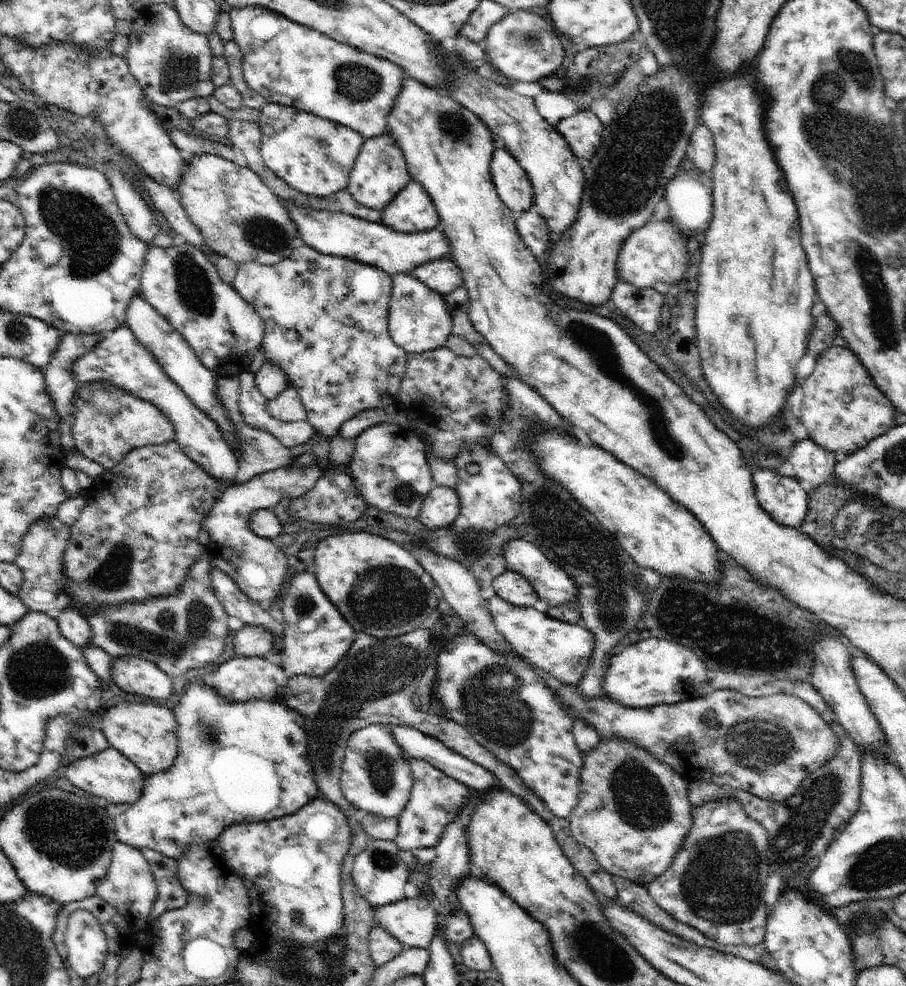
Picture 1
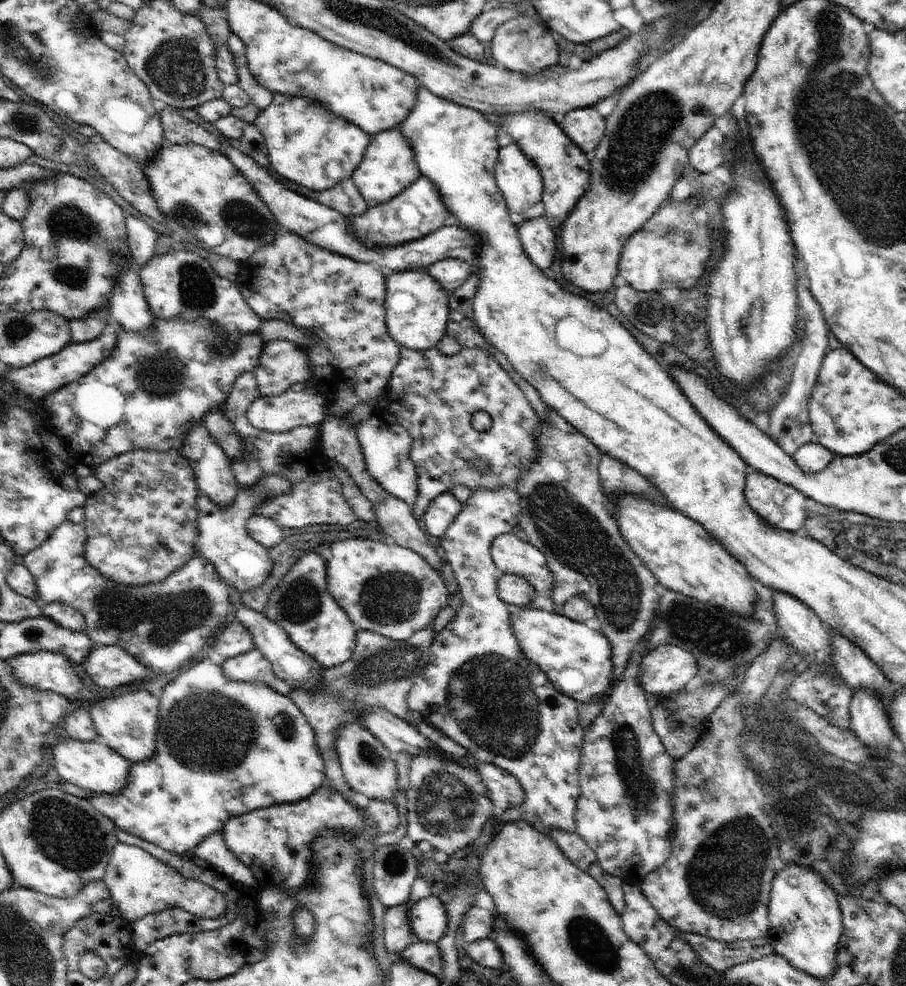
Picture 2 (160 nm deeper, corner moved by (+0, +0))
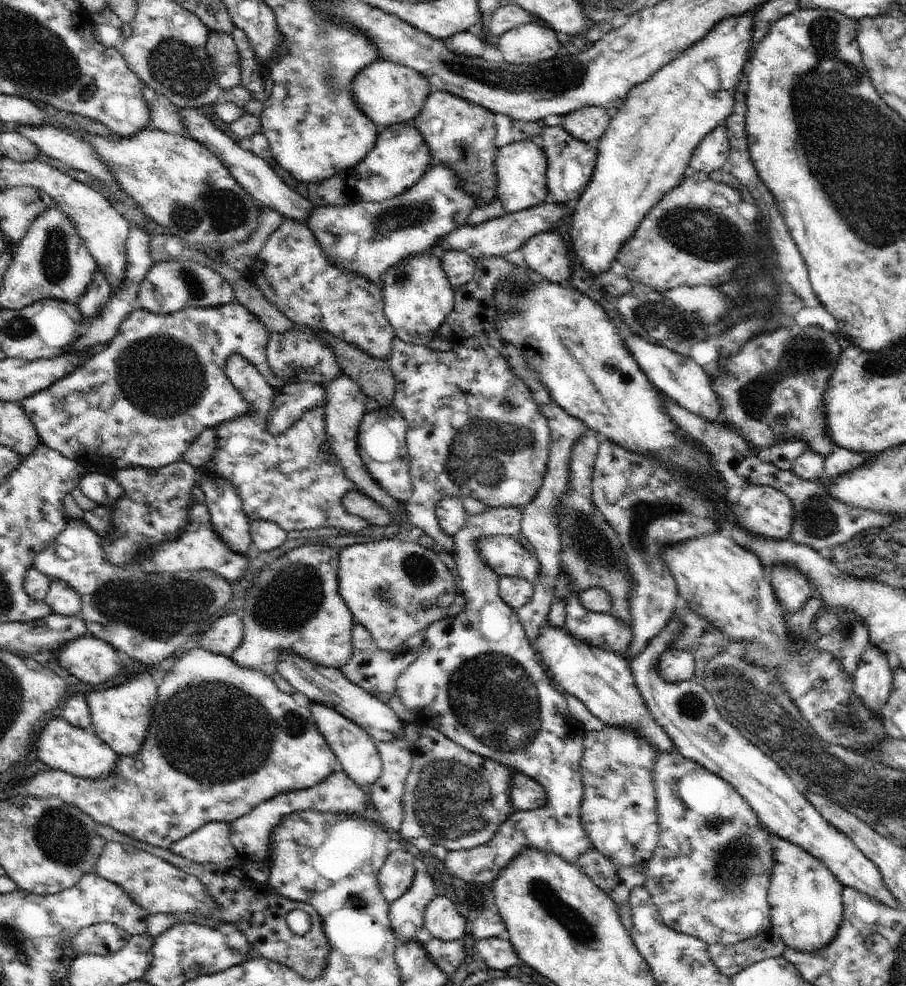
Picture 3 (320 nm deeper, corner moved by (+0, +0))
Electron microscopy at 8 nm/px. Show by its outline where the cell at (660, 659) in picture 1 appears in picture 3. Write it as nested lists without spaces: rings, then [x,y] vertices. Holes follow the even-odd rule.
[[[670,648],[659,660],[660,676],[671,683],[681,683],[694,678],[696,657],[688,651]]]

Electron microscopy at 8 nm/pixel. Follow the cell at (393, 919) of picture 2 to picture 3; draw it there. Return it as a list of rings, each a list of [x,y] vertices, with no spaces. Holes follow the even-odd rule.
[[[427,871],[415,872],[412,886],[398,899],[391,903],[389,915],[395,932],[396,945],[416,939],[416,934],[423,927],[426,907],[436,897],[436,887]]]

